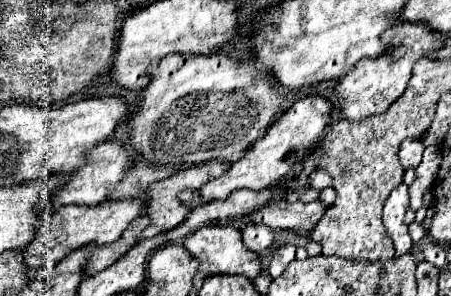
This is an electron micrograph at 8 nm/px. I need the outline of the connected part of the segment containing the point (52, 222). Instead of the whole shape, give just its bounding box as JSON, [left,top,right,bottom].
[22,199,144,271]

